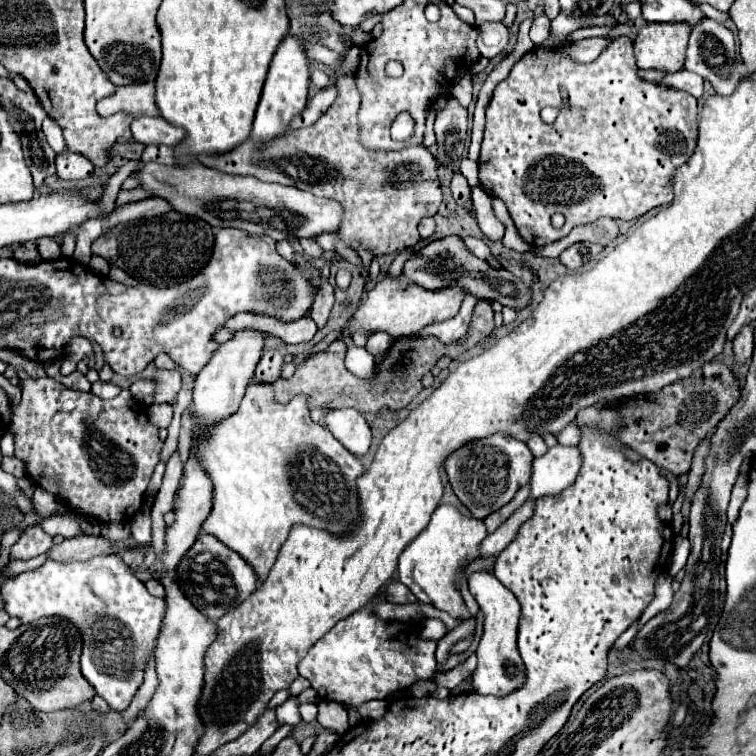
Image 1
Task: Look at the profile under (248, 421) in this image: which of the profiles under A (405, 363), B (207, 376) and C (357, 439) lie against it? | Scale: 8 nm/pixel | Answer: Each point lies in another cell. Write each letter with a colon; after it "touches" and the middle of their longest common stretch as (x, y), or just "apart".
A: touches (291, 398)
B: touches (226, 415)
C: touches (340, 442)

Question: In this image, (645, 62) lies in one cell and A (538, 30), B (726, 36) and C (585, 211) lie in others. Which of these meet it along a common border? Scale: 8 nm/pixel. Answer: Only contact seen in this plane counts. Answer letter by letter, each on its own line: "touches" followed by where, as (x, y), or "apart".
A: apart
B: touches (686, 47)
C: touches (635, 56)

